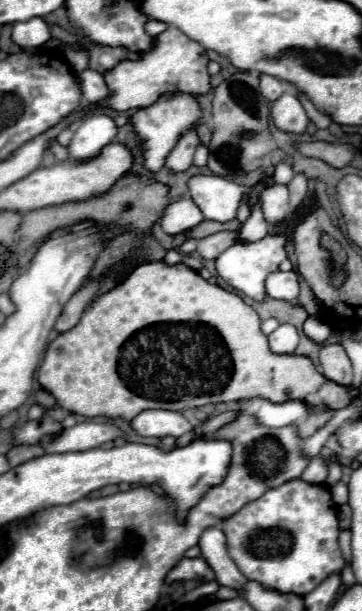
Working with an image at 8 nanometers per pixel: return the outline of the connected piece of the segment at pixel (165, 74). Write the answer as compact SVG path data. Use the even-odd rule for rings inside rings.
M170 26L156 38L152 52L142 54L140 60L120 62L114 70L104 74L104 80L112 94L102 104L120 112L130 108L146 108L148 104L154 104L164 94L184 92L192 96L204 96L210 92L208 54L202 44L190 40L184 32Z

